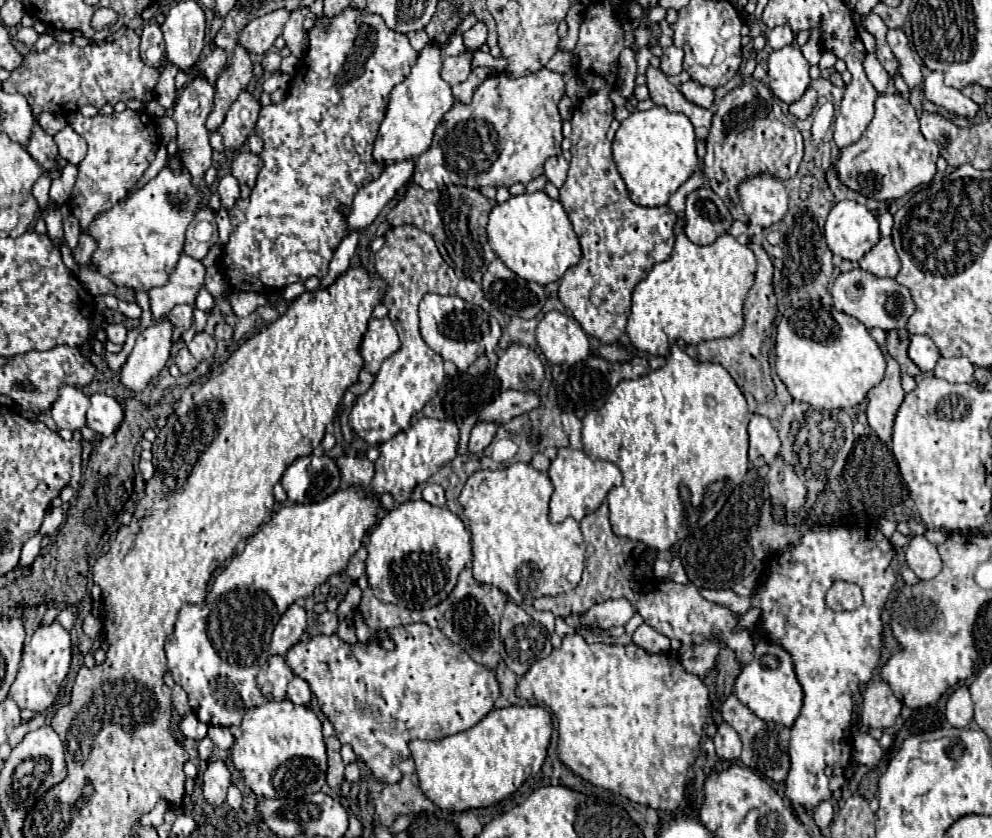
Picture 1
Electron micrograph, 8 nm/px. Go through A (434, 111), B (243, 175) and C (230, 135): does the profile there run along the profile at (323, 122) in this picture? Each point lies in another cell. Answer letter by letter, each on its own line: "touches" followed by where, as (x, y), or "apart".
A: touches (386, 111)
B: touches (259, 171)
C: touches (257, 119)

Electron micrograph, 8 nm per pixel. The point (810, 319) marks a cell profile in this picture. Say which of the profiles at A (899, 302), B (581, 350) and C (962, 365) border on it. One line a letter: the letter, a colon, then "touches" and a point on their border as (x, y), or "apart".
A: touches (851, 317)
B: apart
C: apart

